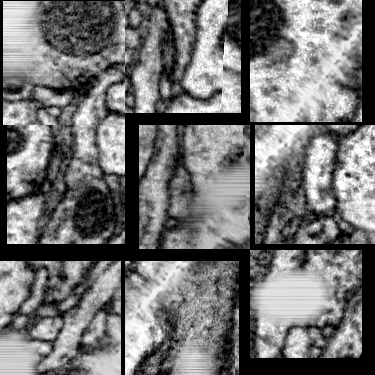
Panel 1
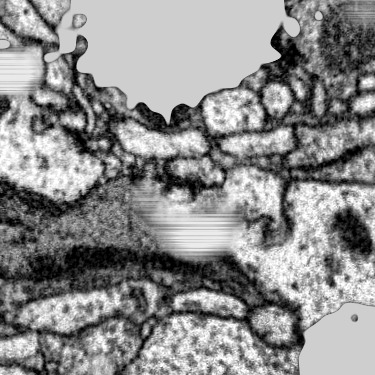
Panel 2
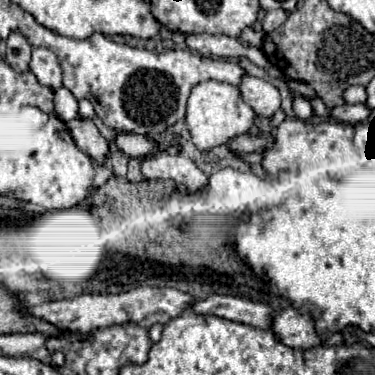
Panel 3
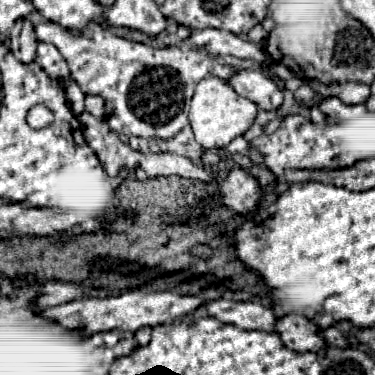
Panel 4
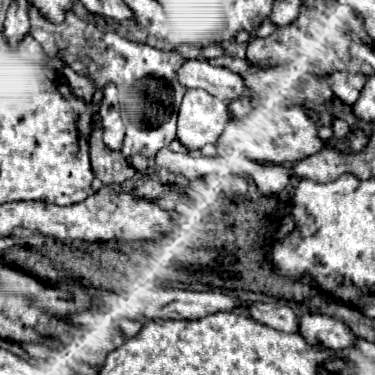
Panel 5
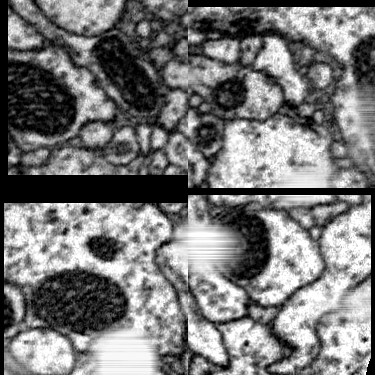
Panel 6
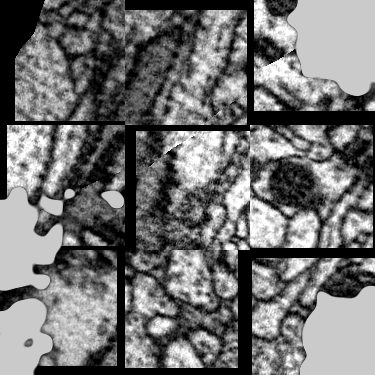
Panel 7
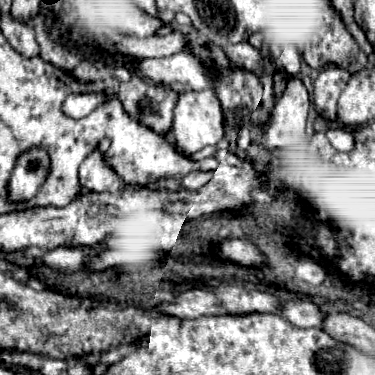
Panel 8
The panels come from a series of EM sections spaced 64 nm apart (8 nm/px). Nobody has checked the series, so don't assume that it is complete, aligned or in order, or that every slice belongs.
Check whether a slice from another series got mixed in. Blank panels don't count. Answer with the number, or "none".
6

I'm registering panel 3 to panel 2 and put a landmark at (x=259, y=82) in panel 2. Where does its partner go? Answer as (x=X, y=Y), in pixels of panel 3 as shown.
(x=250, y=82)

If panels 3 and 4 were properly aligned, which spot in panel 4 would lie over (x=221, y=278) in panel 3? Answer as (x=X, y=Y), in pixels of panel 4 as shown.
(x=213, y=279)

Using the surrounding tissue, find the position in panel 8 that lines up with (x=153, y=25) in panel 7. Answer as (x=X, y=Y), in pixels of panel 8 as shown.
(x=24, y=294)

